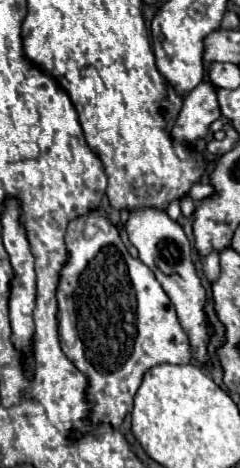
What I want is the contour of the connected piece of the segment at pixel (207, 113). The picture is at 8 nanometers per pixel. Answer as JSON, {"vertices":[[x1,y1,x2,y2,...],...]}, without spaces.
{"vertices":[[201,82,183,98,183,108,173,126,177,142,193,144,209,134,209,126,221,118,217,88,211,82]]}

